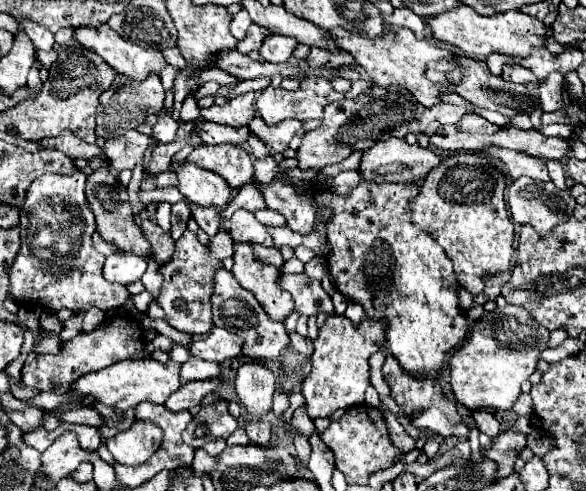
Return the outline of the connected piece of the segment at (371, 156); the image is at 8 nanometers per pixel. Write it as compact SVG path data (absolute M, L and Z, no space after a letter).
M388 138L384 142L374 144L366 154L362 156L360 174L366 180L374 182L398 182L398 184L422 184L428 176L428 172L440 164L440 156L428 148L422 148L418 144L408 144L404 138Z

